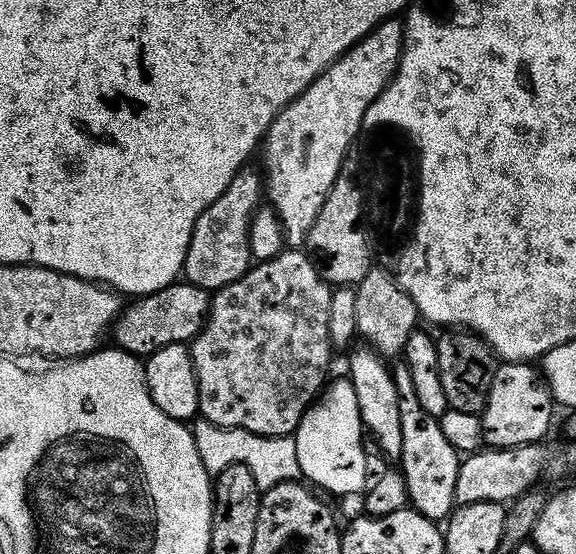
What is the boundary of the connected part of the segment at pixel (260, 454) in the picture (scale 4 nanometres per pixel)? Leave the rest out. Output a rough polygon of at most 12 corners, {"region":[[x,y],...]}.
{"region":[[193,421],[203,467],[232,463],[263,492],[301,475],[296,439]]}

